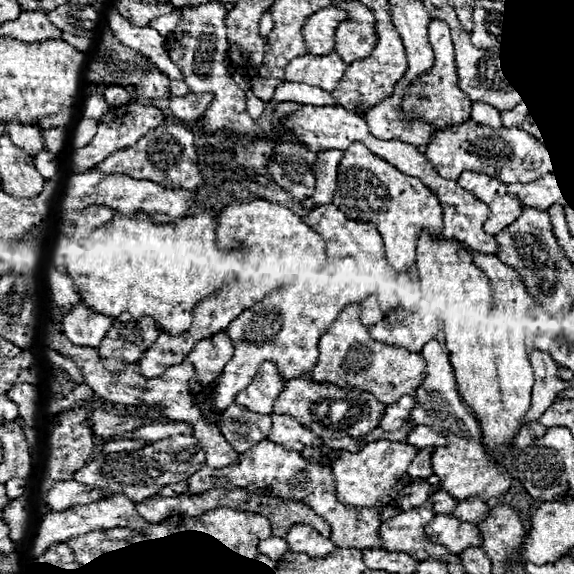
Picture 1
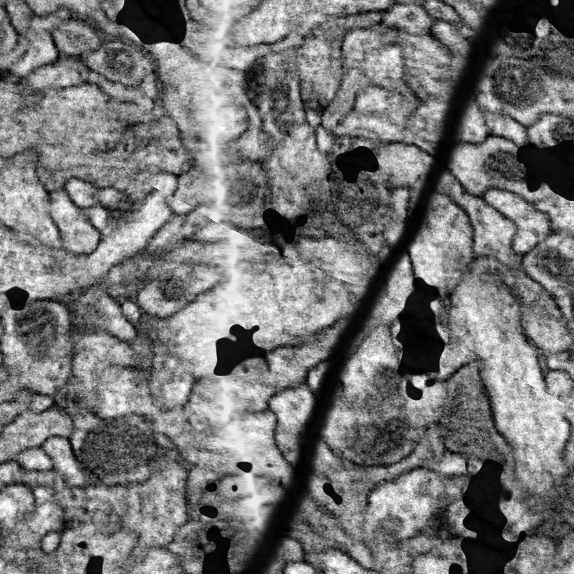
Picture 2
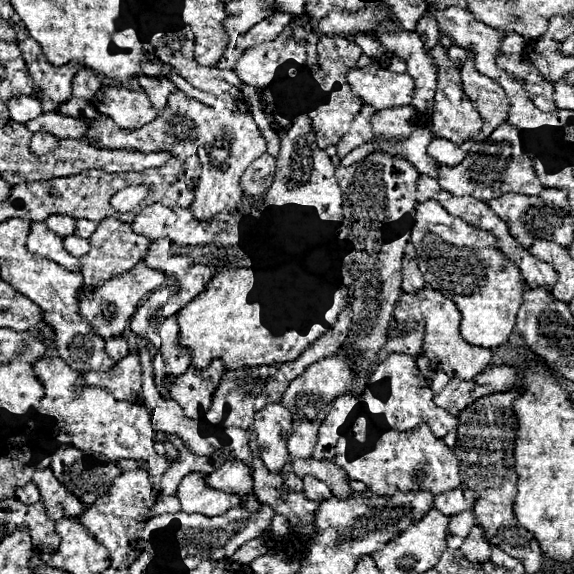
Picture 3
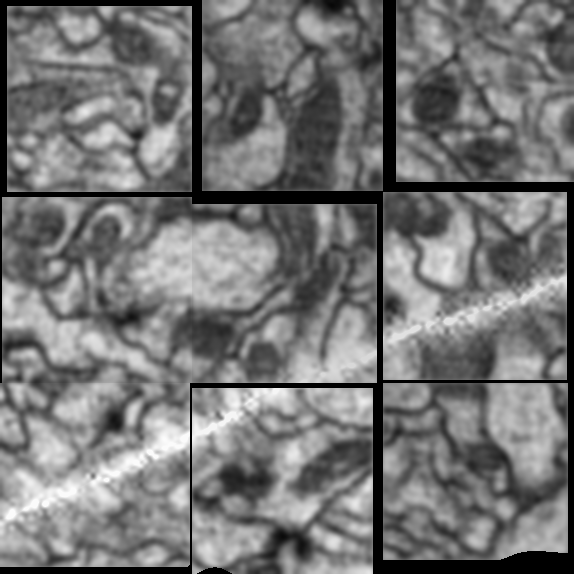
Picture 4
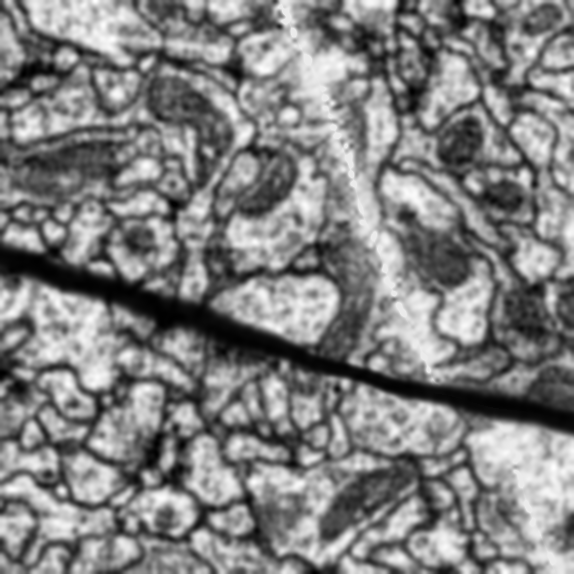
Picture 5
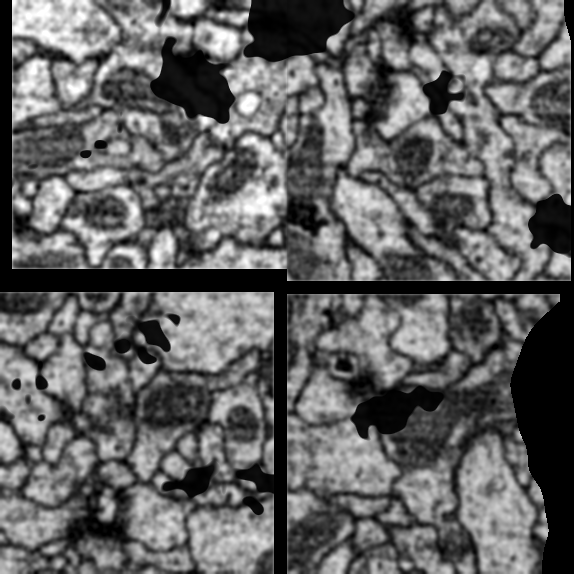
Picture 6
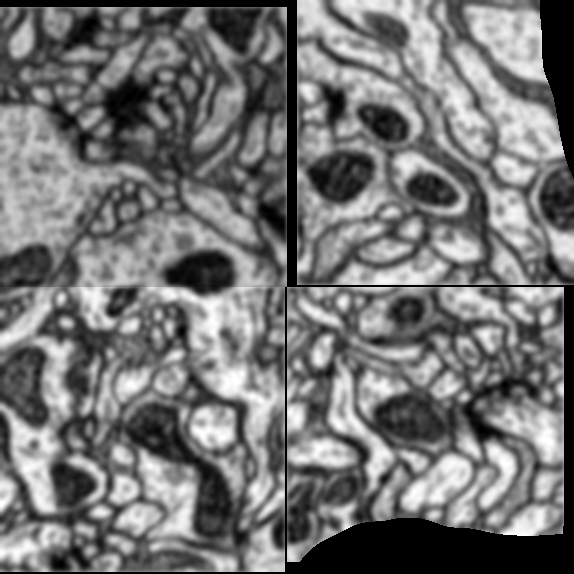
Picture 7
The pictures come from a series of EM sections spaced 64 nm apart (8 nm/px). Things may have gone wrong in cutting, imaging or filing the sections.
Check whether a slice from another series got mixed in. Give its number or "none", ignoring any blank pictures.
7

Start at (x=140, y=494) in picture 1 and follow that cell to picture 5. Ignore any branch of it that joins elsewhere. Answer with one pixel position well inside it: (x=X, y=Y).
(x=168, y=511)

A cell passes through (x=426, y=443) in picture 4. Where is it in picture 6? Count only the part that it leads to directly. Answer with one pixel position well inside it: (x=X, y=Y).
(x=370, y=532)

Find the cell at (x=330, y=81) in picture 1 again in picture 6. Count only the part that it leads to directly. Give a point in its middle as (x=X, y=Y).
(x=313, y=99)

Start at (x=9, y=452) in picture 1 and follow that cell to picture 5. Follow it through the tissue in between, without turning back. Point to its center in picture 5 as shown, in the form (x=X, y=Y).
(x=14, y=528)

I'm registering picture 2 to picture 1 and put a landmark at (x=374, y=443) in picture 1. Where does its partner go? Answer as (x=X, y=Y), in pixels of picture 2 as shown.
(x=409, y=471)

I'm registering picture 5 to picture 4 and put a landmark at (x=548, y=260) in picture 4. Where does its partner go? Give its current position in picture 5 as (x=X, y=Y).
(x=564, y=310)

